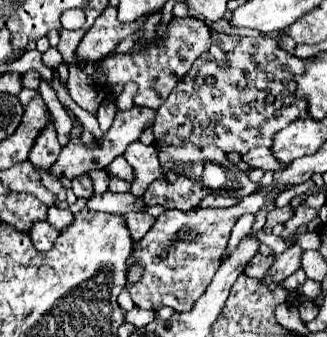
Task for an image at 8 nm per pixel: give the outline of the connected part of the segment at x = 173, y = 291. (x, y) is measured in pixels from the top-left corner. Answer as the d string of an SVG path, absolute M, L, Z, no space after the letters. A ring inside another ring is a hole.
M264 187L262 191L244 197L240 203L228 209L216 207L206 209L194 207L190 211L166 209L156 219L152 229L138 243L134 243L130 263L142 267L140 281L128 285L128 293L134 305L140 309L154 309L154 311L158 311L160 307L172 307L178 313L190 309L190 305L194 305L194 301L204 293L218 265L222 263L234 223L244 213L256 213L258 205L262 205L262 197L266 197L268 191L270 187Z

